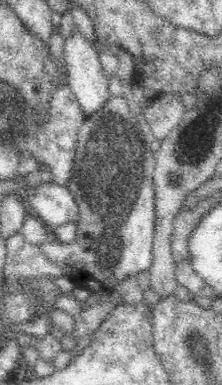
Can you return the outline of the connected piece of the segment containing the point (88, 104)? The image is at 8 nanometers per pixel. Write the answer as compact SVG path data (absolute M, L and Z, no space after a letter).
M76 28L64 43L67 64L68 87L77 99L86 117L99 111L111 95L107 79L109 75L101 68L98 53Z

